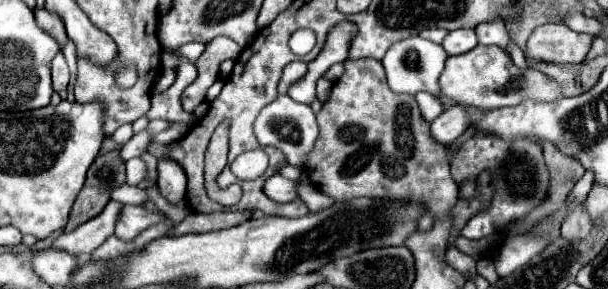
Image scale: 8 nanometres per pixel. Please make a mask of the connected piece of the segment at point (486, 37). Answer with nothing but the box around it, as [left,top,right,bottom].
[475,18,509,50]

